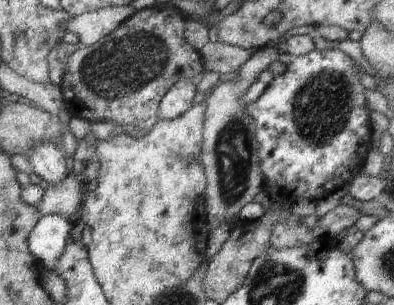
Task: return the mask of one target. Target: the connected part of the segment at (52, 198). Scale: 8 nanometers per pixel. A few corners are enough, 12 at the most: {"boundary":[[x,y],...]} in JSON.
{"boundary":[[75,175],[49,185],[41,216],[77,212],[85,197]]}

